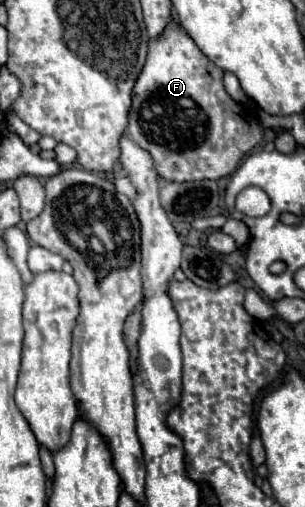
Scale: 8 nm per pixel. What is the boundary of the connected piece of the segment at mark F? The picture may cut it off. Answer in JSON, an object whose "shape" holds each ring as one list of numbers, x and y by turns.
{"shape":[[173,21,157,41,149,41,147,63,133,89,133,107,127,135,131,135,131,139,151,155,157,175,167,181,185,183,231,175,241,159,263,141,263,127,259,125,257,117,251,115,251,111,243,109,225,93,223,71,215,67,199,51,195,41]]}

